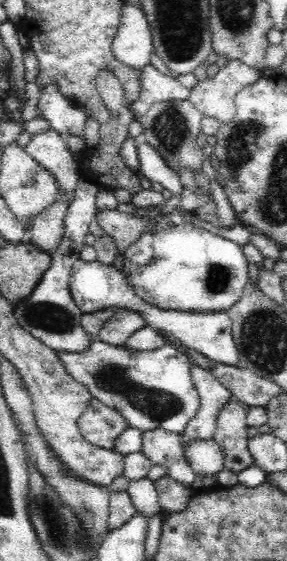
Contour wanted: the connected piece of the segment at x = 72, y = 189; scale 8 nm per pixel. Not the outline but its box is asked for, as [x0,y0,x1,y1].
[26,129,80,204]

